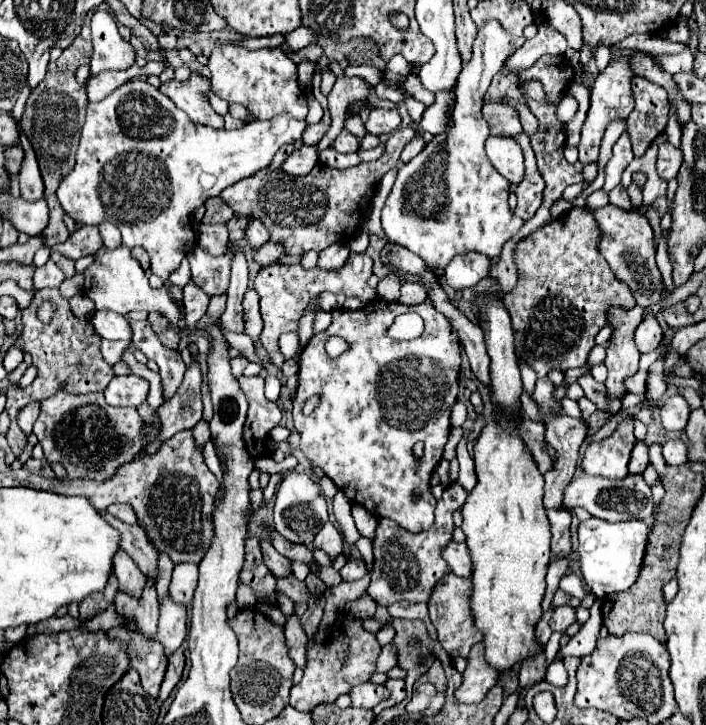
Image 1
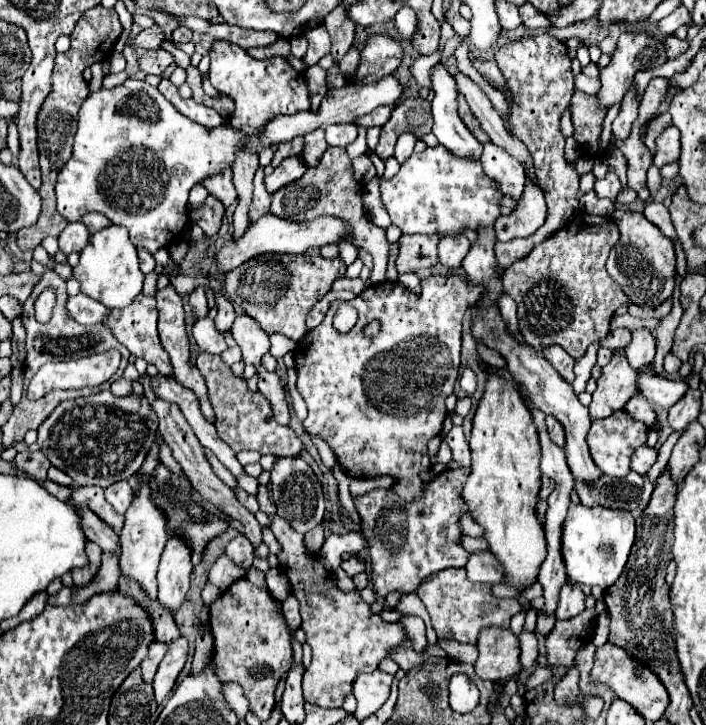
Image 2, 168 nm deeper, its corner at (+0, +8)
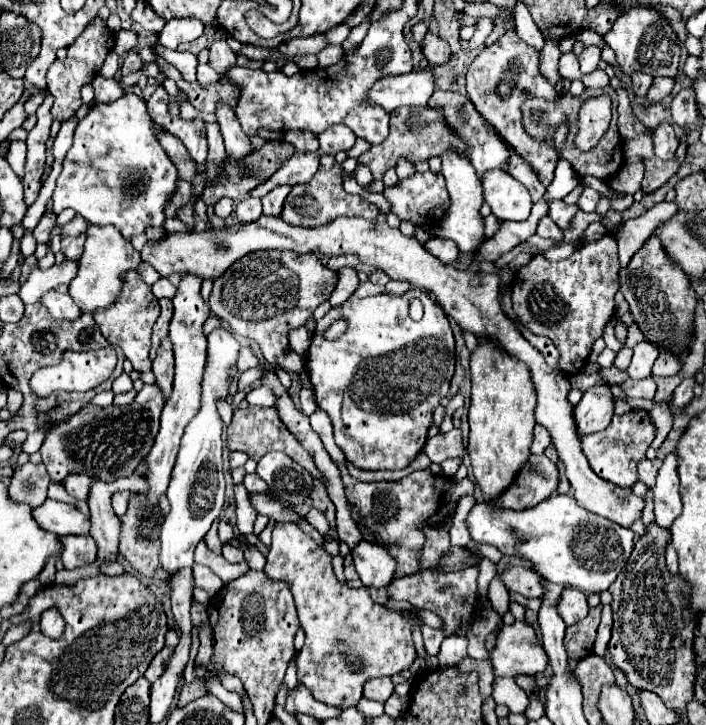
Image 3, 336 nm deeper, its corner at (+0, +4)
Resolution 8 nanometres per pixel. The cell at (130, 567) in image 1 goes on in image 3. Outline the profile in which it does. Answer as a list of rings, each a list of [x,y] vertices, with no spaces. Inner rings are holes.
[[[46,499],[34,509],[34,519],[42,529],[64,529],[64,533],[56,533],[60,537],[90,535],[90,515],[70,503]]]

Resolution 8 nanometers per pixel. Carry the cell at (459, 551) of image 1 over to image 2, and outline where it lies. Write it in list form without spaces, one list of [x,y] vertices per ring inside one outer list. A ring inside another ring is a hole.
[[[472,553],[466,565],[468,579],[478,581],[478,583],[490,583],[490,585],[502,585],[506,575],[502,565],[496,561],[492,553]]]

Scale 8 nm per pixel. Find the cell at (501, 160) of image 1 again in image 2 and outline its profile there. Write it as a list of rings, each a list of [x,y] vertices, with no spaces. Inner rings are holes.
[[[486,143],[480,163],[486,177],[496,183],[502,197],[512,197],[516,203],[522,199],[526,177],[524,167],[514,157],[508,157],[508,153],[502,153],[502,149],[496,149],[492,143]]]

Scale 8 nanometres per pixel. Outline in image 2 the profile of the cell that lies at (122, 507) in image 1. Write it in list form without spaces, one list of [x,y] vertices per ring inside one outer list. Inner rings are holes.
[[[120,481],[116,485],[110,485],[106,489],[106,499],[120,515],[124,515],[128,511],[130,501],[132,501],[132,487],[128,485],[128,481]]]

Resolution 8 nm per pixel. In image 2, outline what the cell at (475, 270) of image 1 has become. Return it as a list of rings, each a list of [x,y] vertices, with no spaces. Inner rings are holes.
[[[450,235],[442,237],[438,243],[438,259],[450,271],[460,269],[460,261],[466,257],[470,249],[470,241],[464,235]]]

